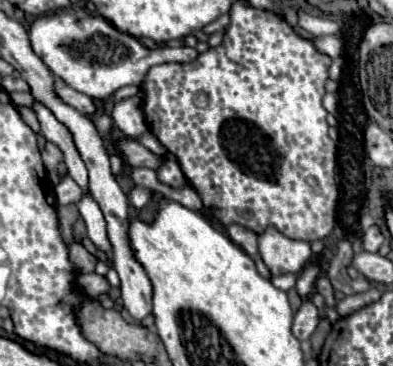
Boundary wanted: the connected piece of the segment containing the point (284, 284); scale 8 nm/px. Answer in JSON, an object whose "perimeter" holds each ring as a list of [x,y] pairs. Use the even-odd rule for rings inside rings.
{"perimeter":[[[287,273],[287,275],[279,275],[279,277],[273,277],[271,279],[271,283],[275,285],[275,287],[279,287],[279,289],[283,289],[283,291],[289,291],[289,289],[293,289],[295,287],[295,275],[291,275],[291,273]]]}

